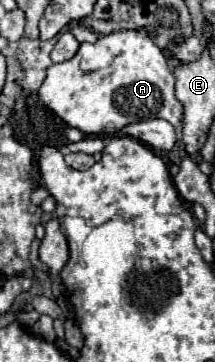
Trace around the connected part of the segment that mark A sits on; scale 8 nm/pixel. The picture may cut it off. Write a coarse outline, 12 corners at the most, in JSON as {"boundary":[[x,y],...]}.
{"boundary":[[147,30],[83,42],[39,100],[83,134],[177,132],[175,76]]}

